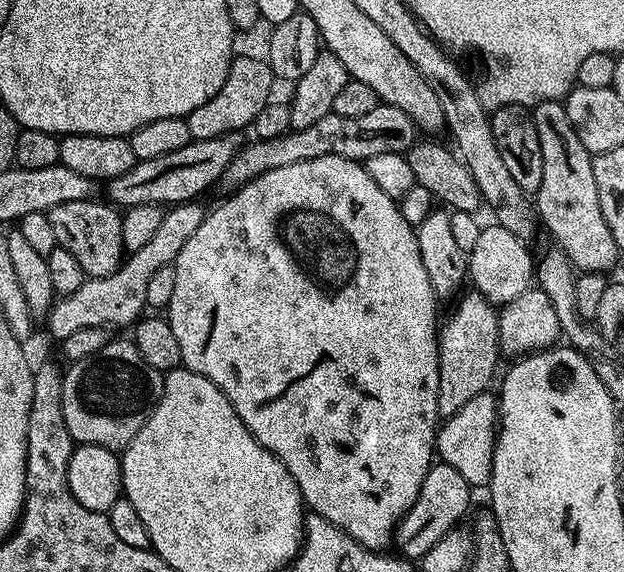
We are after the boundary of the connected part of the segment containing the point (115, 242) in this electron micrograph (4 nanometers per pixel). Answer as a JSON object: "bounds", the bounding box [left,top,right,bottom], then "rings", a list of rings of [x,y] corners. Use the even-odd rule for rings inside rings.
{"bounds":[47,201,127,278],"rings":[[[93,201],[61,203],[51,207],[47,211],[47,217],[49,230],[53,233],[52,241],[67,252],[71,252],[75,260],[79,260],[86,276],[103,278],[120,269],[127,254],[127,247],[121,231],[121,214],[104,201],[103,203]]]}

